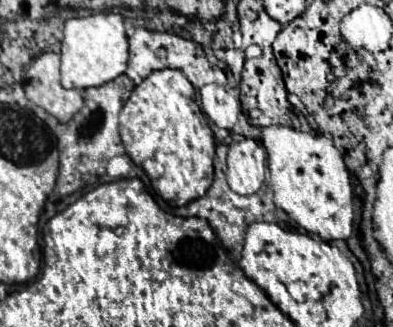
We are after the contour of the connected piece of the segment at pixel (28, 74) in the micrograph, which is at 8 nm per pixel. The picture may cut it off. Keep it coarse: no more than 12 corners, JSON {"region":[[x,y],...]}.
{"region":[[41,54],[25,70],[35,106],[67,124],[83,108],[81,90],[61,86],[59,54]]}

